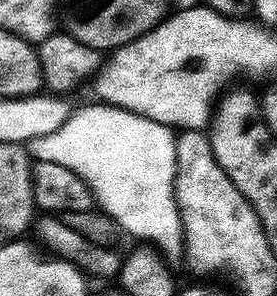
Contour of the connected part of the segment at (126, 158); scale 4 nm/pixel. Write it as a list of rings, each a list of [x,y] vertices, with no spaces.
[[[98,102],[75,113],[47,136],[35,136],[28,141],[28,155],[35,160],[55,162],[73,170],[85,180],[100,209],[118,222],[120,229],[145,242],[154,244],[166,257],[182,253],[182,224],[174,198],[176,176],[176,135],[165,124],[153,122],[126,108]]]

